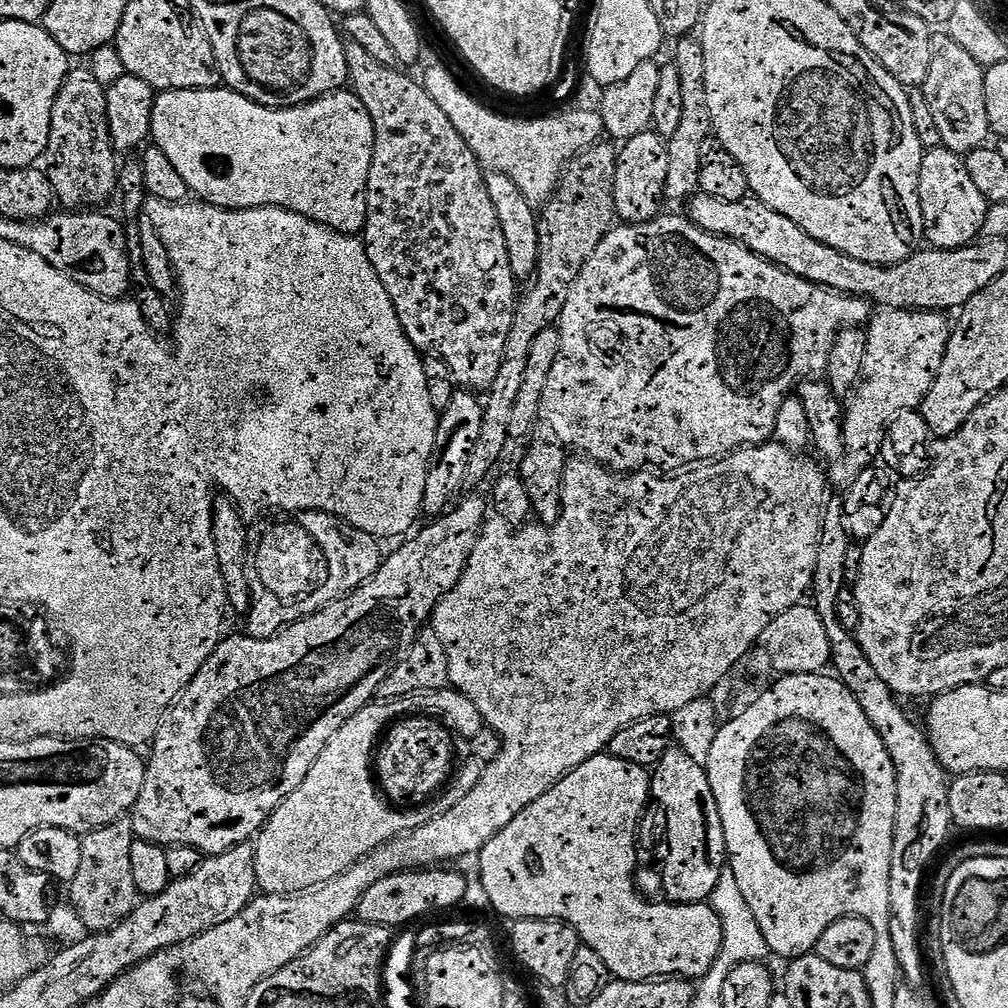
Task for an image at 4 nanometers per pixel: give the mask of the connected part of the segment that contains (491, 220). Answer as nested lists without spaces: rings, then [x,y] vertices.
[[[349,43],[347,53],[351,87],[359,96],[360,101],[368,107],[376,131],[374,154],[368,179],[368,217],[362,229],[362,239],[364,247],[368,249],[368,257],[371,258],[376,273],[382,278],[382,282],[398,310],[402,326],[413,344],[417,346],[429,344],[432,347],[429,349],[435,350],[443,356],[454,370],[469,368],[474,379],[491,382],[498,374],[498,366],[502,366],[502,350],[506,350],[506,338],[510,338],[510,326],[514,322],[518,303],[518,291],[516,292],[518,278],[512,273],[510,254],[506,250],[506,238],[502,234],[502,226],[498,222],[498,210],[494,210],[494,202],[490,198],[484,181],[485,169],[480,169],[483,168],[482,161],[476,157],[472,147],[462,138],[462,134],[456,129],[454,122],[450,122],[446,110],[442,110],[442,106],[438,106],[436,99],[425,90],[423,83],[417,77],[415,80],[414,77],[407,76],[409,73],[399,67],[391,68],[391,63],[380,60],[360,43]]]

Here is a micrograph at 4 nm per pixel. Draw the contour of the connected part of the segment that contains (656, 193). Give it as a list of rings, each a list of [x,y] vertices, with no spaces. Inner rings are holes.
[[[645,130],[623,141],[616,158],[614,174],[614,206],[617,217],[630,224],[652,220],[661,211],[660,200],[665,199],[668,142],[655,130]]]

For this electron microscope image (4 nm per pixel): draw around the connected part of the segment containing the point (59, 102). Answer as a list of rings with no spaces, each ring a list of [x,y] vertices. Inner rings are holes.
[[[73,67],[64,79],[59,94],[54,102],[52,121],[50,122],[50,138],[48,139],[48,150],[46,160],[52,165],[47,165],[46,171],[52,178],[52,190],[58,197],[59,203],[64,206],[92,206],[99,196],[104,196],[108,188],[115,189],[120,179],[121,165],[116,165],[118,153],[112,145],[112,135],[108,125],[106,114],[106,88],[102,82],[98,82],[91,67]]]

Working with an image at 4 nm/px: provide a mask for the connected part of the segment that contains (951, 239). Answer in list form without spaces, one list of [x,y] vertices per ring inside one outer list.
[[[932,146],[925,151],[922,170],[918,178],[918,194],[924,219],[924,236],[929,245],[937,248],[962,248],[972,243],[984,231],[984,219],[987,217],[990,202],[970,178],[970,170],[962,159],[961,153],[951,152],[943,146]]]

